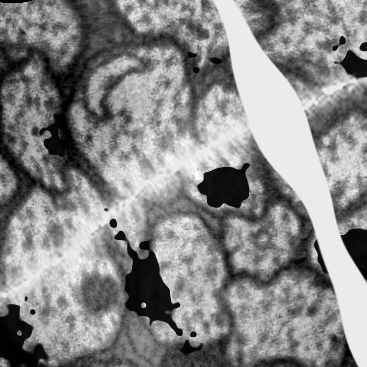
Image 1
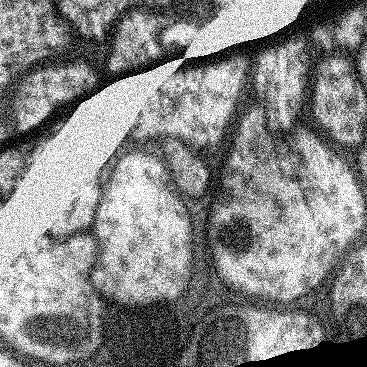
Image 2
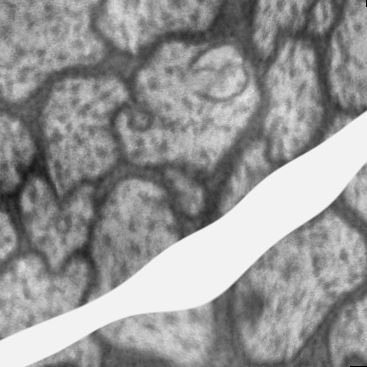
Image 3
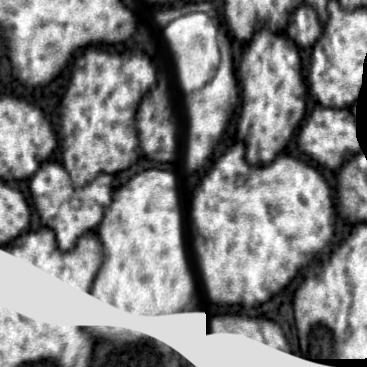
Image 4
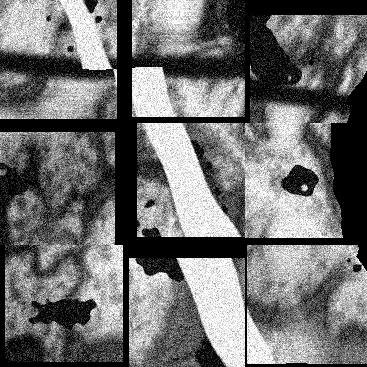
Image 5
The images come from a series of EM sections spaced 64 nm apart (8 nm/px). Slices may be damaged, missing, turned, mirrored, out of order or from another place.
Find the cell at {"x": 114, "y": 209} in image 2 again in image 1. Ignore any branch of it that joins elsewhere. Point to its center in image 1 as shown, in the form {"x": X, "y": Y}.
{"x": 180, "y": 281}

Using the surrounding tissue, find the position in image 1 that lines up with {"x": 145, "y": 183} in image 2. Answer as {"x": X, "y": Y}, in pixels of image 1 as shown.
{"x": 172, "y": 241}

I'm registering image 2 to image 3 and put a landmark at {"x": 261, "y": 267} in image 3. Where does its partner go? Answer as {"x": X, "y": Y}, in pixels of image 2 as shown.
{"x": 245, "y": 201}

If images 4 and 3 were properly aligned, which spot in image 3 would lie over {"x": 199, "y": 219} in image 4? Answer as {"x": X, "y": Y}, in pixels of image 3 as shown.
{"x": 253, "y": 280}

